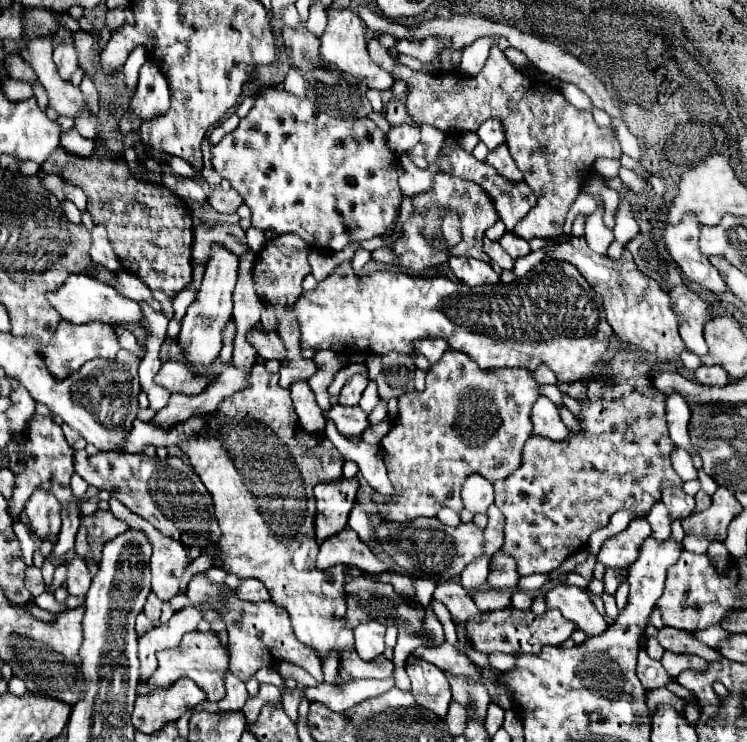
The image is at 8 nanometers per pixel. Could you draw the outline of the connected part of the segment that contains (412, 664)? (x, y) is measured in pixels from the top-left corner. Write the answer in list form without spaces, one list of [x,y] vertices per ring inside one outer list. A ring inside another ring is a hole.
[[[410,659],[406,673],[412,681],[412,695],[418,705],[432,709],[432,713],[444,719],[450,707],[450,685],[444,673],[422,659]]]

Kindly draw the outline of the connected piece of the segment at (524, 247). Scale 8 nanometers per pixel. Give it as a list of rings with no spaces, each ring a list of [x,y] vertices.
[[[506,233],[502,239],[500,239],[500,245],[502,249],[512,257],[512,259],[518,259],[518,257],[526,257],[530,255],[530,245],[528,241],[524,239],[518,239],[518,237],[512,237],[512,233]]]

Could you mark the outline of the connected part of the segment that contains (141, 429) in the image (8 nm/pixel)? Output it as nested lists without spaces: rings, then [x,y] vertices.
[[[194,417],[186,423],[180,423],[176,427],[172,427],[170,431],[158,429],[152,423],[142,423],[136,419],[136,425],[132,429],[132,433],[128,435],[128,453],[142,453],[142,449],[146,445],[154,445],[154,447],[170,447],[170,445],[178,445],[180,439],[184,437],[192,437],[192,433],[204,433],[204,421],[202,417]]]

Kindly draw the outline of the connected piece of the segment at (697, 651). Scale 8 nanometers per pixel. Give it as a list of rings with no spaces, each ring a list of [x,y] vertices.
[[[650,622],[646,627],[645,634],[647,637],[654,637],[666,651],[674,651],[674,653],[690,653],[690,655],[698,655],[706,661],[716,661],[720,659],[720,653],[700,641],[696,641],[690,633],[686,631],[678,631],[672,627],[662,627],[658,631]]]

